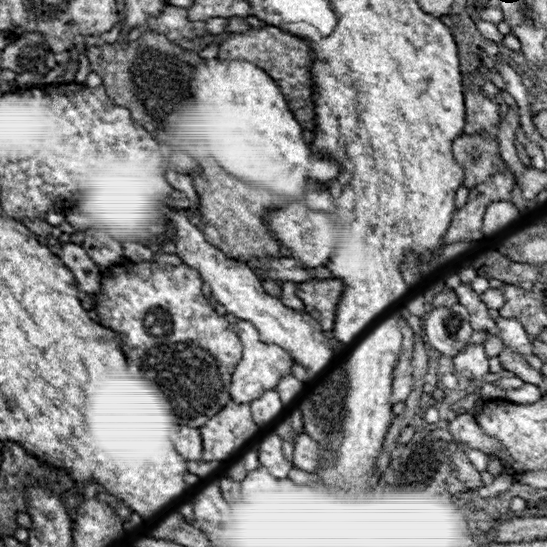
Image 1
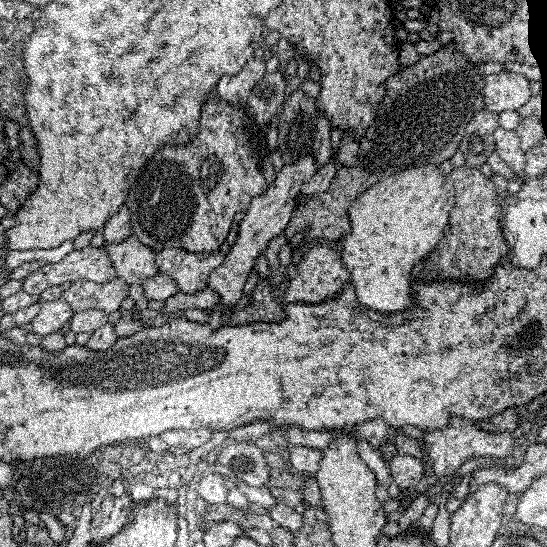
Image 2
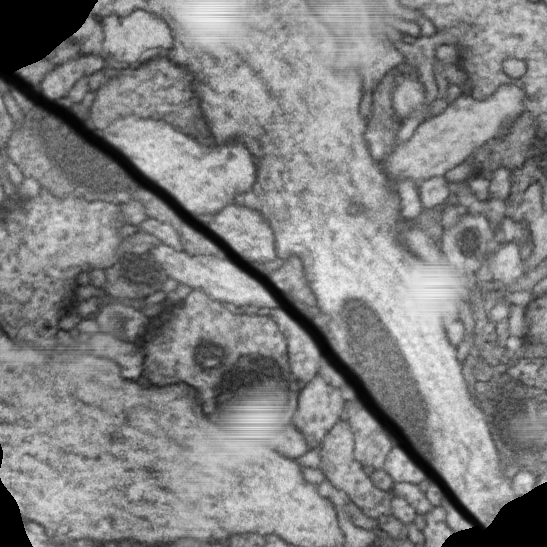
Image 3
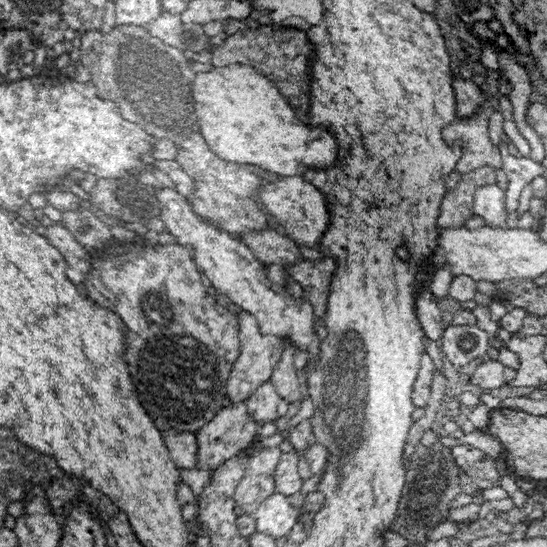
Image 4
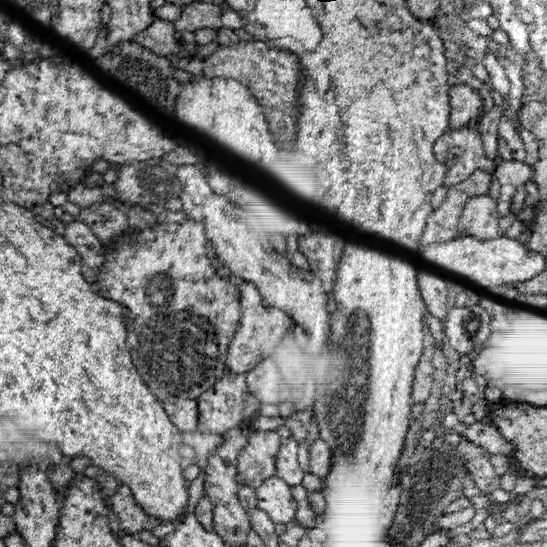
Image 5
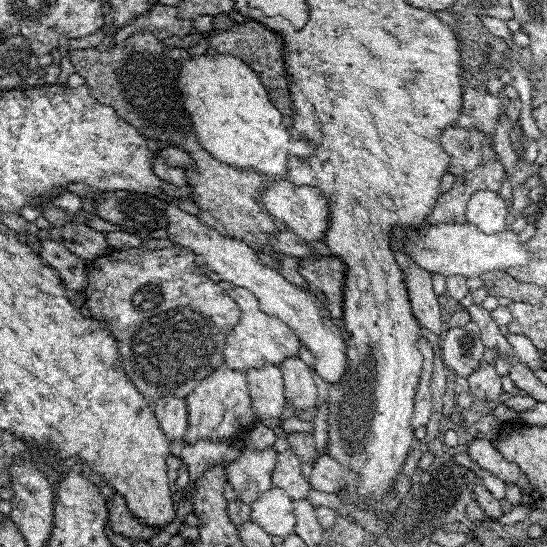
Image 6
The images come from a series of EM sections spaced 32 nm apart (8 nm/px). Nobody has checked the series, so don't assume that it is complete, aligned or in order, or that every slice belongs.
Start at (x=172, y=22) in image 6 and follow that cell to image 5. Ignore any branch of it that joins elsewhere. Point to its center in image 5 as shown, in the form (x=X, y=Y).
(x=160, y=37)

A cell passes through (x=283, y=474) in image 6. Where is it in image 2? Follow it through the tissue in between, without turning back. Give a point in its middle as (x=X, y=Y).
(x=90, y=320)

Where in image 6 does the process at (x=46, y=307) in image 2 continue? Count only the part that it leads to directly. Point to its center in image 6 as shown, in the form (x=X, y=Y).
(x=273, y=512)

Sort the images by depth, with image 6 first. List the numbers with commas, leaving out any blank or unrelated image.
6, 1, 5, 4, 3, 2

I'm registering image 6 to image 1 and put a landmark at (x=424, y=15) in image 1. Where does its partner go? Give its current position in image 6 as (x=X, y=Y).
(x=413, y=9)

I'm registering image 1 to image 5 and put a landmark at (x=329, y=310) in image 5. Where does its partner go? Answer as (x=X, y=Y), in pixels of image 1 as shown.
(x=328, y=347)

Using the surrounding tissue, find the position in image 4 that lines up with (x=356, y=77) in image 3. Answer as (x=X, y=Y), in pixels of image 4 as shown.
(x=457, y=152)

